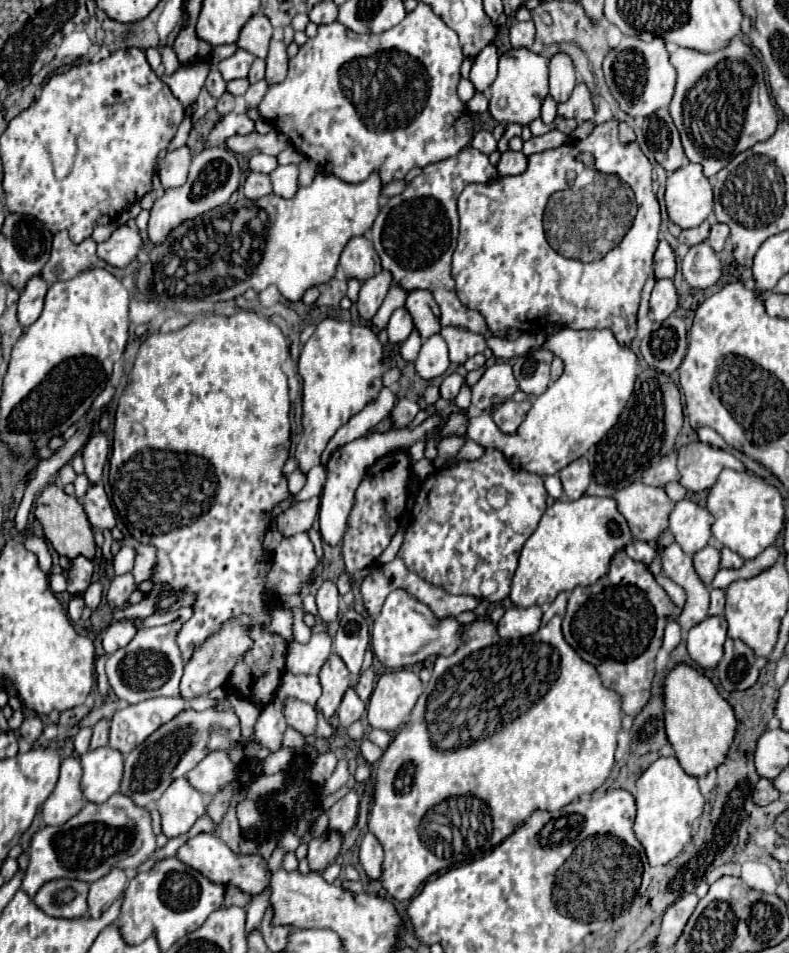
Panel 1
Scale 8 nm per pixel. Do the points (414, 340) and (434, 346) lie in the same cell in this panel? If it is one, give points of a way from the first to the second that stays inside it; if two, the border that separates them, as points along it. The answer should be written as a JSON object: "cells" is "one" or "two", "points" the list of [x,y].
{"cells":"two","points":[[415,363],[417,357],[419,356],[419,351],[421,350],[423,340]]}

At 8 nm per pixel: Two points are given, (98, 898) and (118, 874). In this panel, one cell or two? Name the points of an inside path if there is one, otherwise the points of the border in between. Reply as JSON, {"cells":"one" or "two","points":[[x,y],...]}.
{"cells":"one","points":[[111,888]]}

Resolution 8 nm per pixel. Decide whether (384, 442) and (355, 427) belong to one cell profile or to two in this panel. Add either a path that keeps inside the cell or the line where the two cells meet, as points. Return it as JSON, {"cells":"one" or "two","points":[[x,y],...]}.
{"cells":"two","points":[[325,467],[331,455],[338,448],[377,428]]}

